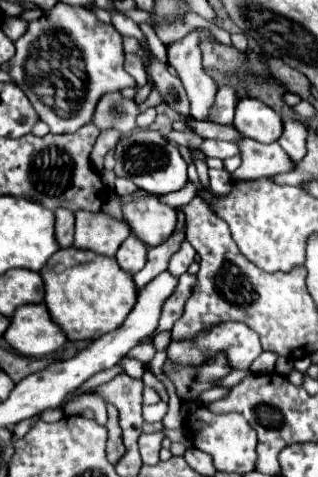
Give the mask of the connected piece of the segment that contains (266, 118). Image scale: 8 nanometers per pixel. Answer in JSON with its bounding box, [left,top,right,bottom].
[234,97,284,143]

